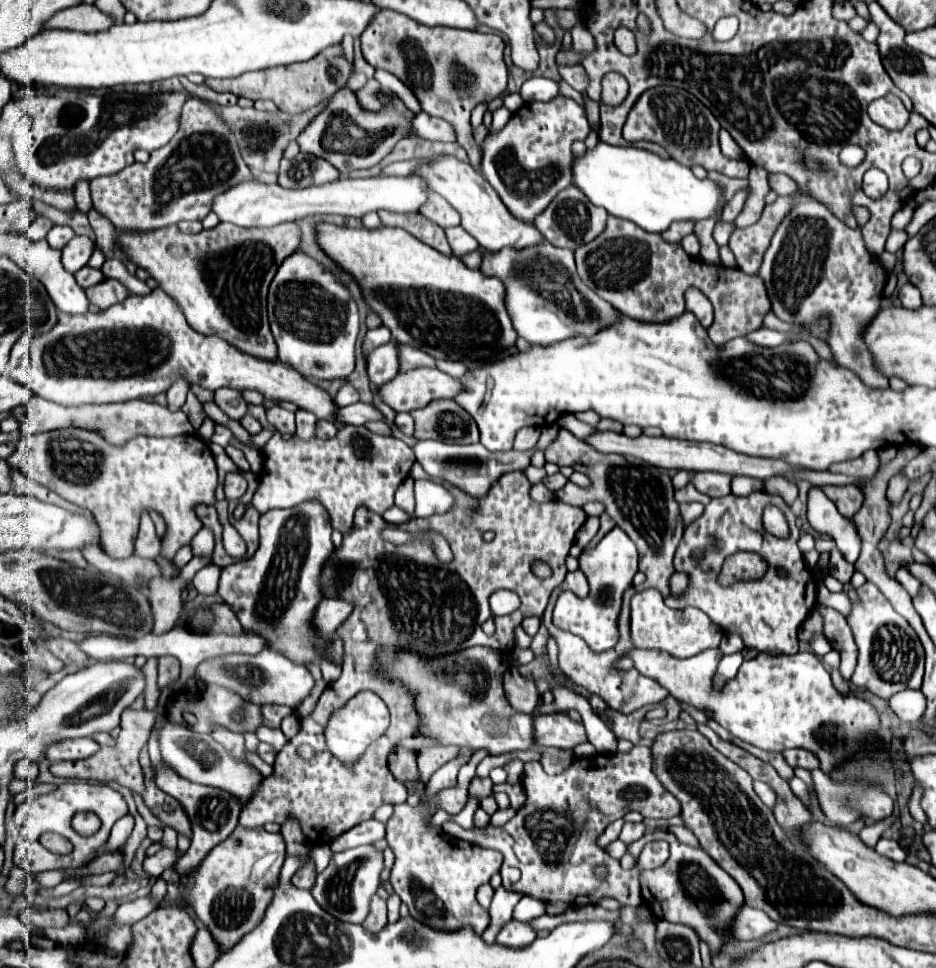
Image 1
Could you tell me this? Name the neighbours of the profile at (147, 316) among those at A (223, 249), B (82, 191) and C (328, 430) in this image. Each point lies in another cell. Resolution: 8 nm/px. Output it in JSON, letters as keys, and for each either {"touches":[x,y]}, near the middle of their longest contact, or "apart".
{"A":{"touches":[211,334]},"B":"apart","C":{"touches":[328,419]}}

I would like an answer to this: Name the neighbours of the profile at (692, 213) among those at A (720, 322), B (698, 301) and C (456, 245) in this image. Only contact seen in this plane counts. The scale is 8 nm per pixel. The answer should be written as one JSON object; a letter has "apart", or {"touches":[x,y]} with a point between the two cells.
{"A":{"touches":[634,224]},"B":"apart","C":"apart"}

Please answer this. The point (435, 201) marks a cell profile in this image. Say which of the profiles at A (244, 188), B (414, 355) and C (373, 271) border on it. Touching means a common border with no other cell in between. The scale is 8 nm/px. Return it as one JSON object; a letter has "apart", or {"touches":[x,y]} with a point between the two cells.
{"A":{"touches":[425,200]},"B":"apart","C":"apart"}

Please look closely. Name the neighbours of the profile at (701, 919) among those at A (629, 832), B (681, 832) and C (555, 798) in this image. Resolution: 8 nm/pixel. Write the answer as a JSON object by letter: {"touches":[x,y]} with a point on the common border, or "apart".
{"A":{"touches":[636,839]},"B":{"touches":[681,841]},"C":{"touches":[655,867]}}

